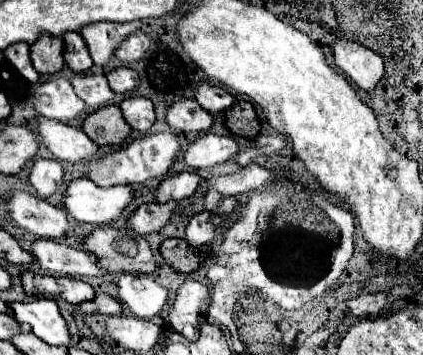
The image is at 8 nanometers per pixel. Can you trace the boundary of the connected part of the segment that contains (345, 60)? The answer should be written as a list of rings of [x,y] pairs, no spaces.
[[[336,41],[332,53],[334,63],[364,91],[374,89],[384,75],[382,57],[354,41]]]

